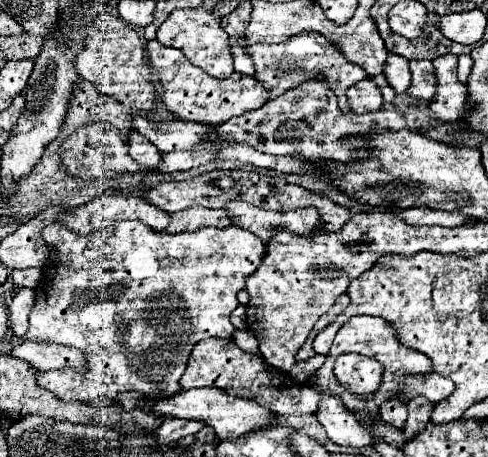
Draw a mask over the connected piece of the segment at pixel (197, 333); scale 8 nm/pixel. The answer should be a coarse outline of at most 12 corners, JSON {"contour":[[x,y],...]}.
{"contour":[[42,229],[24,339],[62,401],[176,395],[264,255],[246,229]]}

